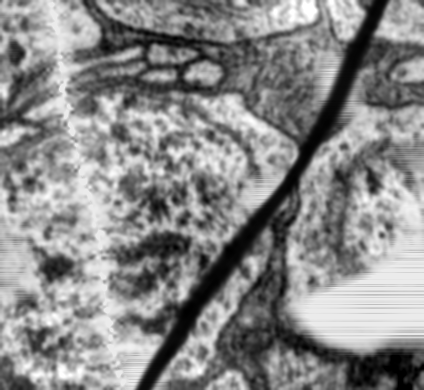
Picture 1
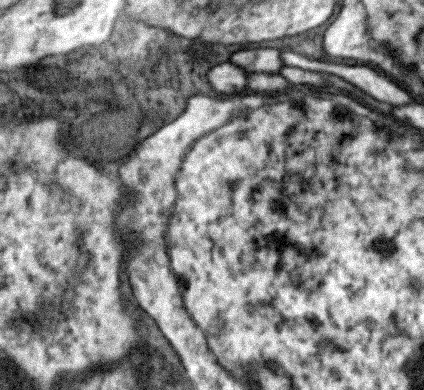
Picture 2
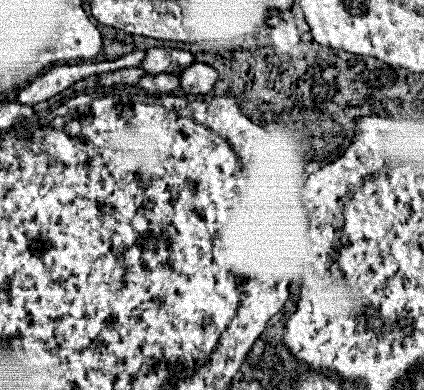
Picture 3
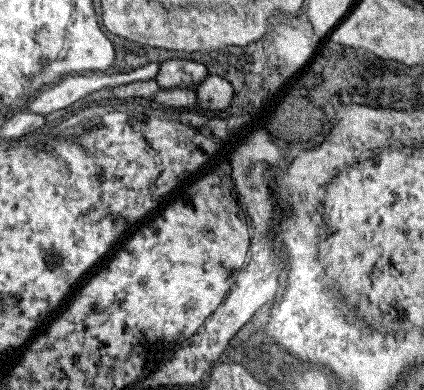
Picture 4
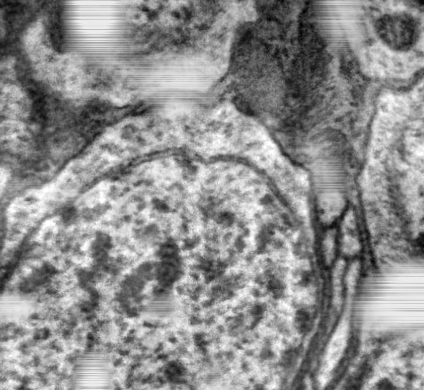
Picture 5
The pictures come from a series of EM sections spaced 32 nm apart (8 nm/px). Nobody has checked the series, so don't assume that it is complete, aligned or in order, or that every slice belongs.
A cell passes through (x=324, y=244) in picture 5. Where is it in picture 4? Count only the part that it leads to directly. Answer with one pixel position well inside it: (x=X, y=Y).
(x=186, y=98)

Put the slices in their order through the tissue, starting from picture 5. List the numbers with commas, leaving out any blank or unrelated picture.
5, 1, 2, 3, 4

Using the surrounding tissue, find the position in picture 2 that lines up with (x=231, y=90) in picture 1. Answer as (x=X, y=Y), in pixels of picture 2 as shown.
(x=202, y=93)

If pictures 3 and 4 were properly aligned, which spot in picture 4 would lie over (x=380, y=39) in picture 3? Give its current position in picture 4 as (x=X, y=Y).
(x=370, y=29)

